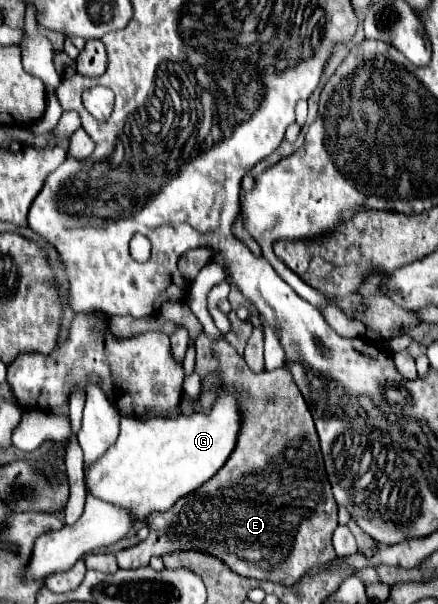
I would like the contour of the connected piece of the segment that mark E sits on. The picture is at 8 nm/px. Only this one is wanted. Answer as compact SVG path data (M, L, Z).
M204 333L196 339L196 373L202 379L210 373L218 375L218 385L202 393L202 399L198 401L200 411L208 411L208 407L212 407L212 399L216 399L216 391L220 391L220 387L236 387L236 391L240 391L240 415L244 415L244 423L240 425L236 451L232 451L228 463L224 463L224 467L208 483L204 483L194 493L178 499L176 507L172 507L170 511L158 513L158 531L150 529L146 541L138 543L136 547L118 551L118 567L136 569L148 565L150 557L154 555L194 549L222 559L232 571L242 577L260 581L270 579L274 583L290 587L310 567L322 565L336 557L332 547L332 533L338 525L336 501L326 477L318 435L306 401L300 395L288 369L282 367L276 371L252 373L246 361L234 351L228 341L212 341Z

